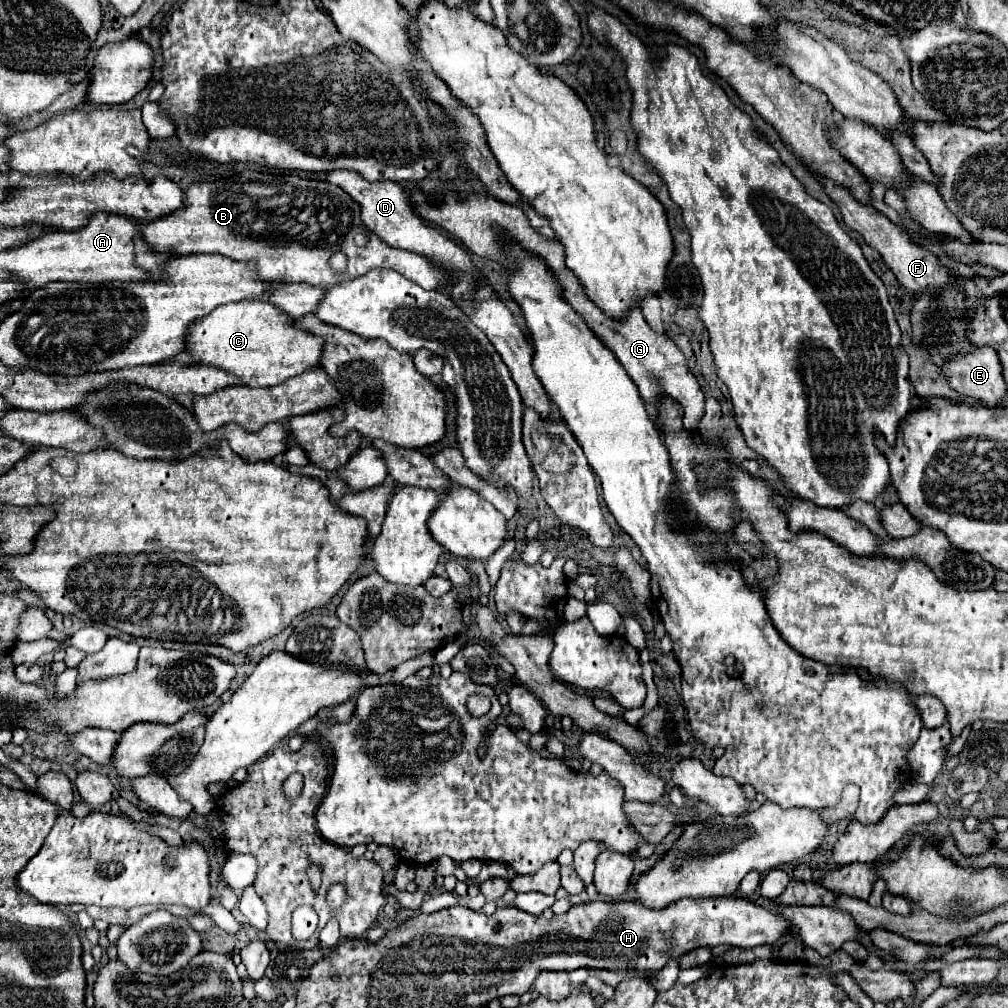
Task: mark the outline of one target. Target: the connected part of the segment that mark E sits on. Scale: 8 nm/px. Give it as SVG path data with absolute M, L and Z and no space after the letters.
M987 346L943 360L941 374L955 392L979 398L985 406L997 406L999 388L1007 388L1001 374L999 356Z

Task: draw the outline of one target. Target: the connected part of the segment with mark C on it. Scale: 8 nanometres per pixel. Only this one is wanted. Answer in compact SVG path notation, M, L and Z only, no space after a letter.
M243 300L215 308L209 316L189 328L187 352L195 362L215 364L241 378L245 386L263 388L285 382L311 368L321 366L325 340L295 326L283 310L263 300Z

